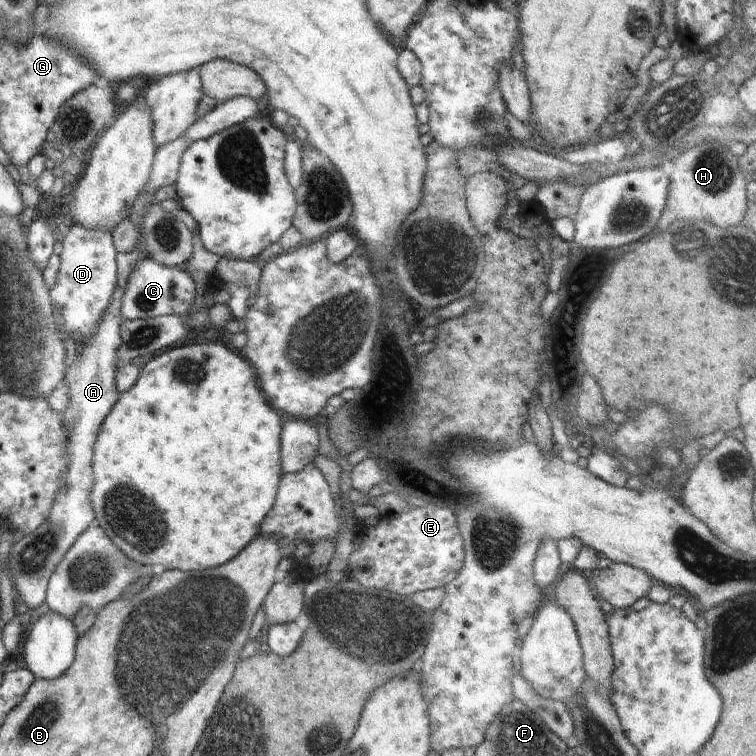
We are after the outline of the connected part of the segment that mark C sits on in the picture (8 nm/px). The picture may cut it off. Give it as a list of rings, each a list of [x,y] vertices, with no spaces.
[[[146,257],[133,269],[122,297],[121,315],[124,320],[151,319],[160,315],[189,315],[196,287],[183,269],[165,267]]]

